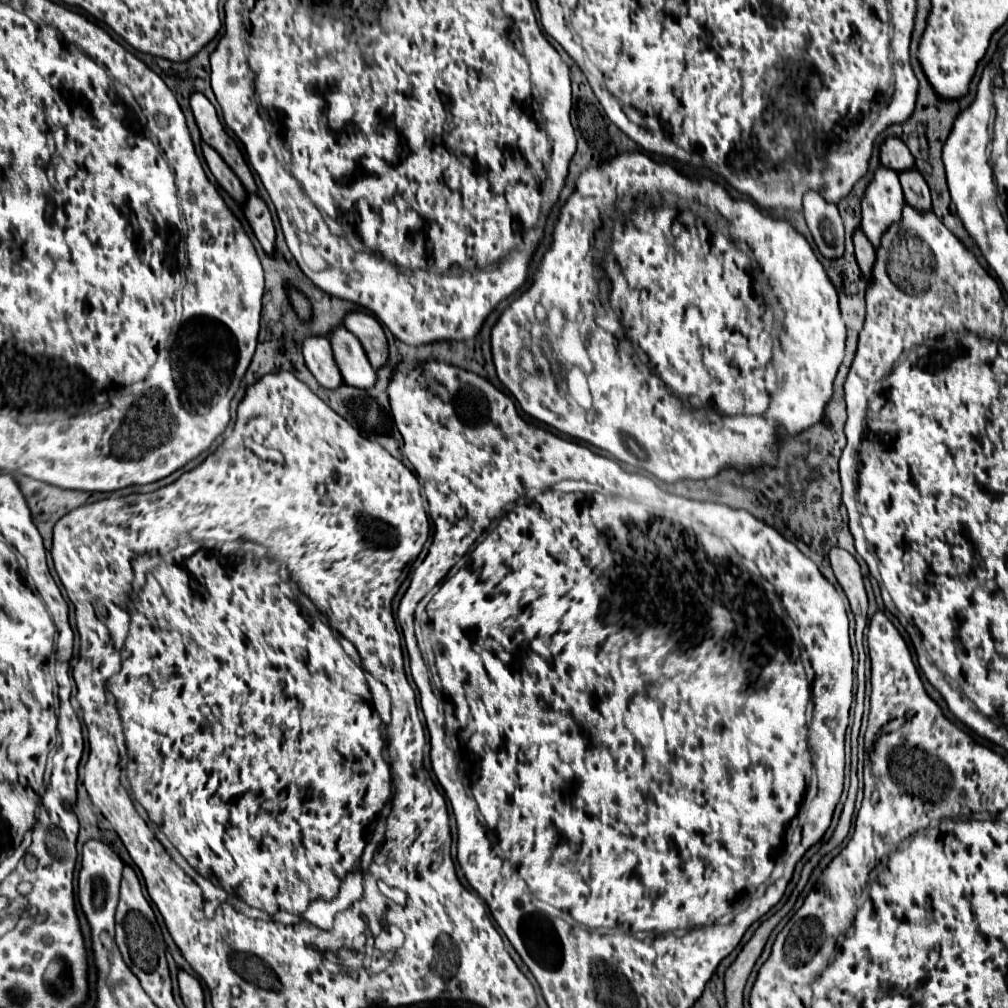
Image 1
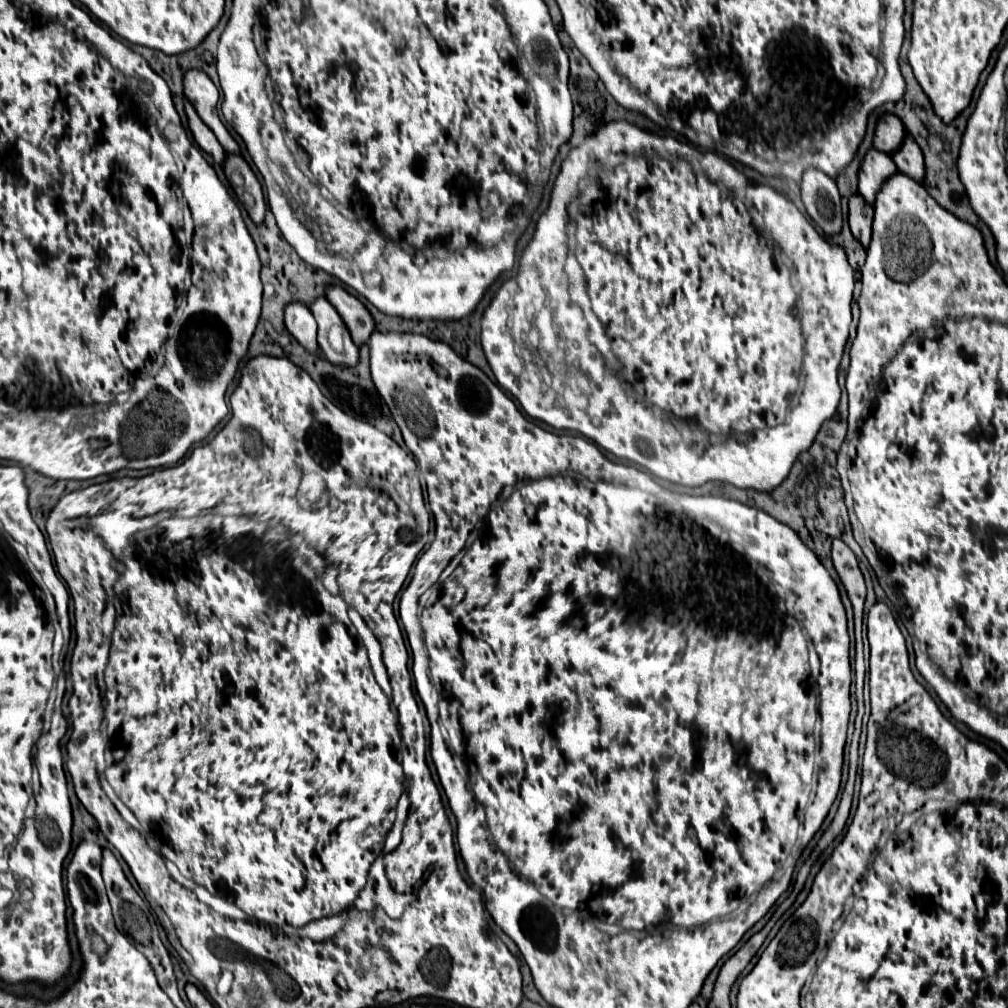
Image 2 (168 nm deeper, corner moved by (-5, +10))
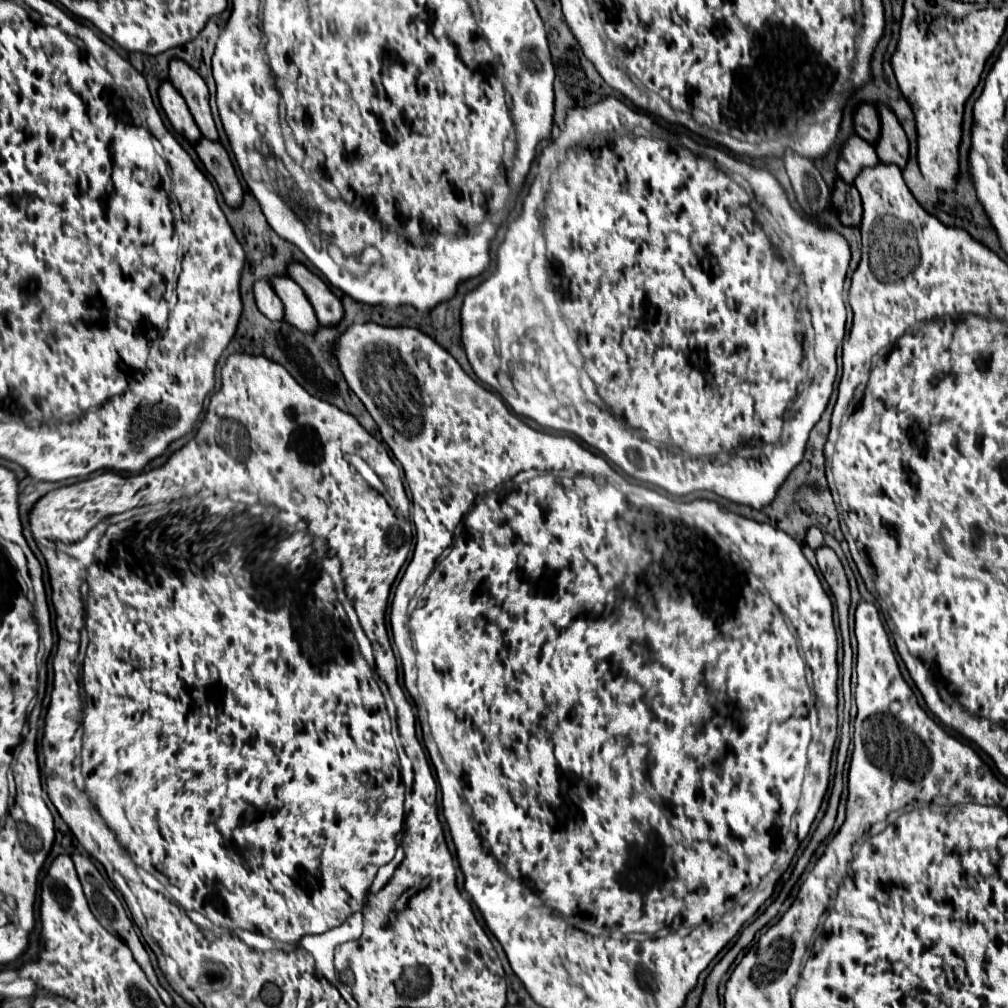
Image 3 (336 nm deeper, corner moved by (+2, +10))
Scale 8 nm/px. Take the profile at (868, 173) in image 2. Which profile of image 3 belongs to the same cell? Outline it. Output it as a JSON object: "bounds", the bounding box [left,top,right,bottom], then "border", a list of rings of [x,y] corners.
{"bounds":[836,135,878,183],"border":[[[850,135],[840,149],[840,157],[836,161],[836,171],[844,181],[854,183],[860,169],[872,167],[876,163],[878,163],[878,157],[876,157],[874,145],[860,139],[858,135]]]}

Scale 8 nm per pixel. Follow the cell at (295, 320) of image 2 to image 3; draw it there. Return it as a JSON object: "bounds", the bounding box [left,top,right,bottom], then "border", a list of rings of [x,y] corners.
{"bounds":[254,281,284,321],"border":[[[256,281],[256,283],[254,283],[254,299],[256,299],[258,309],[260,309],[268,319],[272,319],[272,321],[282,321],[282,319],[284,319],[280,299],[276,297],[276,293],[272,291],[272,287],[270,287],[268,281]]]}

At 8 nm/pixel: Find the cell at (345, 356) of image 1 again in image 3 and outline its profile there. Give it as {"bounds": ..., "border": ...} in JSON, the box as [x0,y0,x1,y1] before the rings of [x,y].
{"bounds":[270,275,316,331],"border":[[[278,275],[270,281],[272,289],[280,297],[284,305],[284,319],[294,325],[300,331],[312,331],[316,329],[316,317],[312,313],[312,305],[308,305],[308,299],[304,297],[304,291],[300,285],[296,285],[290,277]]]}

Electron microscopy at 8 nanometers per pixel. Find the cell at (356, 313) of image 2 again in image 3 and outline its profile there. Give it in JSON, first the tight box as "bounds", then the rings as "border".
{"bounds":[286,261,344,325],"border":[[[292,261],[286,267],[286,273],[306,293],[306,299],[310,301],[318,323],[320,325],[338,325],[338,321],[344,317],[344,309],[342,309],[340,299],[326,287],[326,283],[298,261]]]}

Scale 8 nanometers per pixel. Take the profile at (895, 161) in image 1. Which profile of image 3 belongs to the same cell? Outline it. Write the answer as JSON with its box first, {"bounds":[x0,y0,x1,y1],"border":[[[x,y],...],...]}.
{"bounds":[854,103,880,143],"border":[[[862,103],[854,111],[854,131],[858,137],[862,137],[868,143],[874,143],[880,135],[880,117],[872,103]]]}

